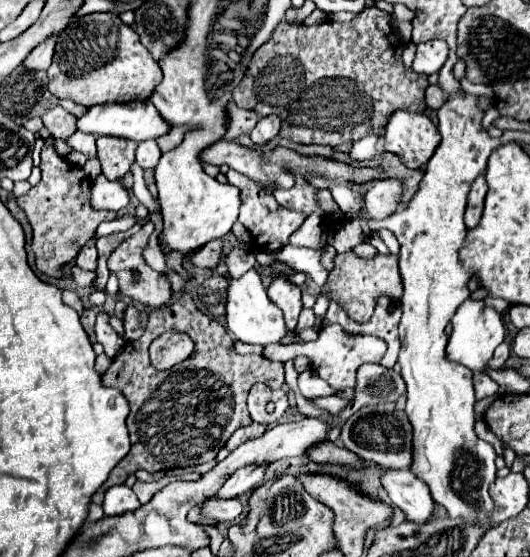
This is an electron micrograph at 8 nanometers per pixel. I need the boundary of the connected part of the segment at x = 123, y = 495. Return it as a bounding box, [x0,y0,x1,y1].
[103,483,141,515]

